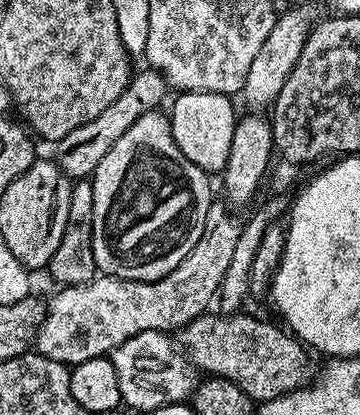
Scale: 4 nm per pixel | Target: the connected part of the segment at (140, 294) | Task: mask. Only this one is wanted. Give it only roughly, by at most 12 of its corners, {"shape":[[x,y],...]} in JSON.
{"shape":[[212,202],[201,241],[148,283],[56,290],[36,352],[74,365],[208,310],[240,220]]}

